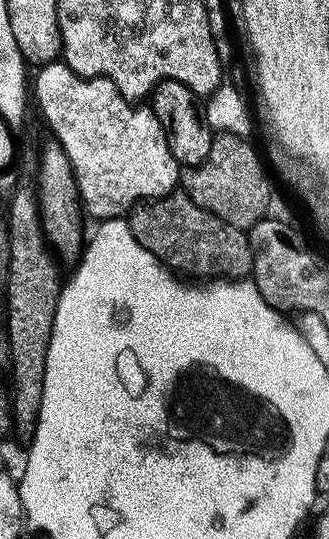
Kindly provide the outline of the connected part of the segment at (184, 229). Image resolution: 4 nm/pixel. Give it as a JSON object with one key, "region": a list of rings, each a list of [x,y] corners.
{"region":[[[185,192],[168,194],[165,198],[136,206],[129,215],[129,225],[135,239],[172,271],[184,275],[200,274],[203,280],[247,280],[252,277],[255,253],[250,237],[201,208]]]}

